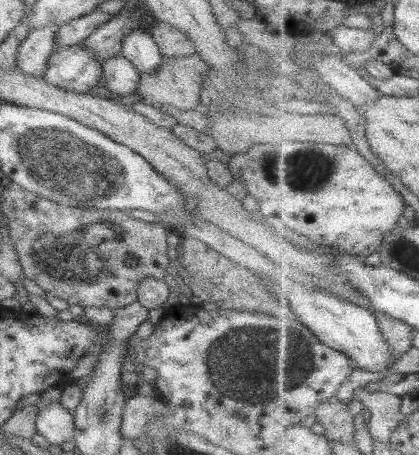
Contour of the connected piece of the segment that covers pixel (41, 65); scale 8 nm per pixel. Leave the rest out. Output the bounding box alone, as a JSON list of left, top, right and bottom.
[16,23,58,76]

